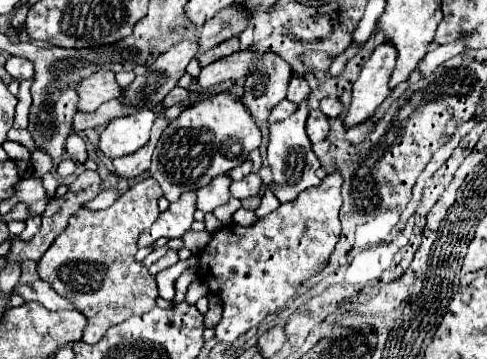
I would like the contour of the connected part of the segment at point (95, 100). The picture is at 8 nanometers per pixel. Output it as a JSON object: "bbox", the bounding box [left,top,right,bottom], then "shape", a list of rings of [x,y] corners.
{"bbox":[79,71,121,111],"shape":[[[99,71],[79,83],[79,111],[95,111],[99,105],[117,99],[119,95],[121,87],[115,81],[115,73]]]}

